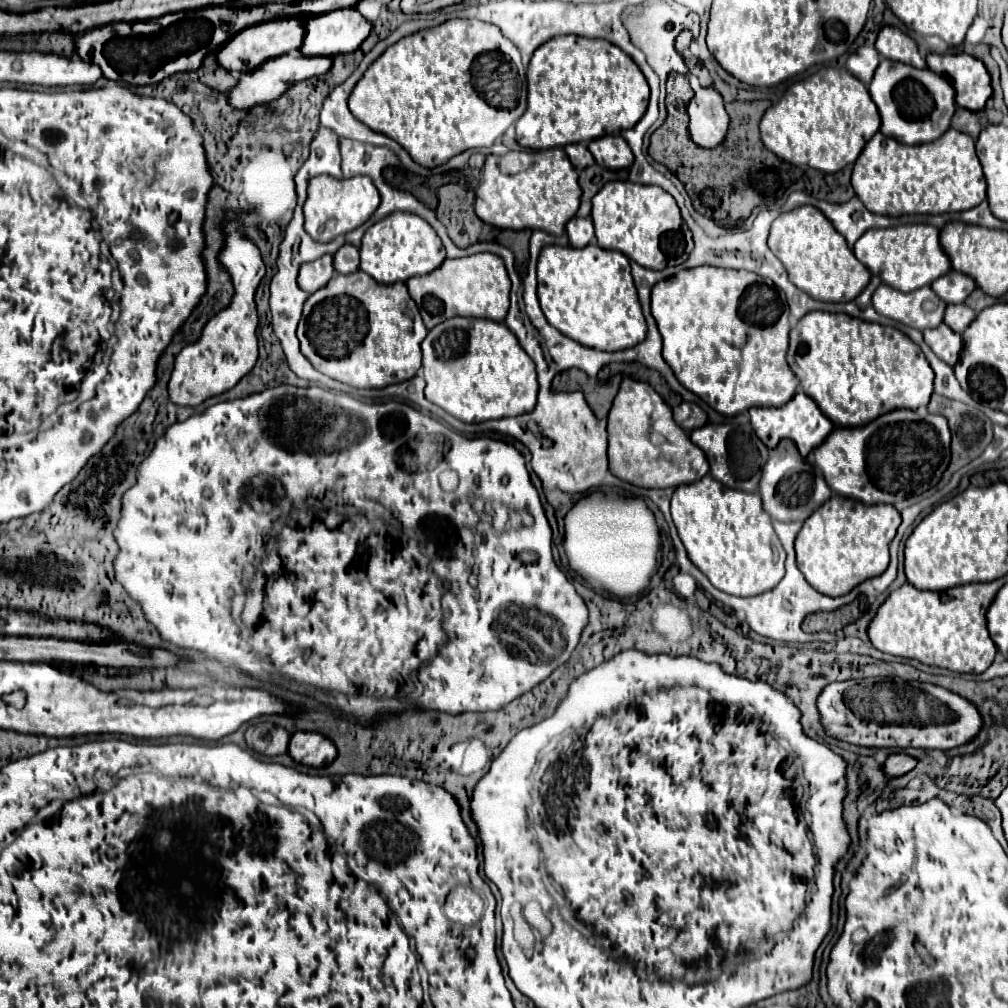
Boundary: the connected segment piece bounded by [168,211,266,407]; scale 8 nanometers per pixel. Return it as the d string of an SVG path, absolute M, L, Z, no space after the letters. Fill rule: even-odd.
M226 211L222 219L222 233L224 233L224 247L218 253L220 265L228 271L234 295L226 309L216 313L202 329L202 335L198 341L186 345L174 359L174 371L168 383L168 397L174 405L182 407L196 407L208 397L220 395L228 389L232 389L254 365L258 359L258 315L256 315L256 303L254 293L266 275L266 267L260 257L260 249L240 231L242 217L240 213Z

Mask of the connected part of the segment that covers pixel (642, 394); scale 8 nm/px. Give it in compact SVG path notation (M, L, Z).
M624 377L608 415L608 459L612 475L646 489L666 489L666 487L676 489L678 485L688 485L702 479L710 471L704 451L700 451L700 447L696 447L688 439L688 435L674 423L672 411L662 401L662 397L648 383L630 377Z

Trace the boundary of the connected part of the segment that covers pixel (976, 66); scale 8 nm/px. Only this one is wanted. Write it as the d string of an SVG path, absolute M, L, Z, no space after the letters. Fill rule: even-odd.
M936 55L926 57L928 69L944 75L956 91L956 103L968 111L982 111L986 101L992 97L990 73L984 63L972 55ZM972 87L972 95L970 95Z

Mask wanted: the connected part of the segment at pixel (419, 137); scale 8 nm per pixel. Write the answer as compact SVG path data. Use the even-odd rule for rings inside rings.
M450 19L434 29L422 29L414 35L408 35L404 39L400 39L398 43L390 45L370 67L368 71L362 75L362 79L356 83L354 91L350 93L348 97L348 107L352 111L352 115L360 121L360 123L366 123L366 127L370 127L372 131L376 133L384 133L386 137L394 139L396 143L400 143L408 153L410 157L418 163L418 165L424 165L428 169L432 167L438 167L438 165L444 165L448 159L452 159L454 155L466 151L466 149L480 149L480 147L492 147L494 141L498 137L504 135L504 131L518 119L522 117L522 113L526 111L526 69L520 61L520 51L516 45L512 45L502 33L498 27L494 25L488 25L484 21L478 21L478 19Z

